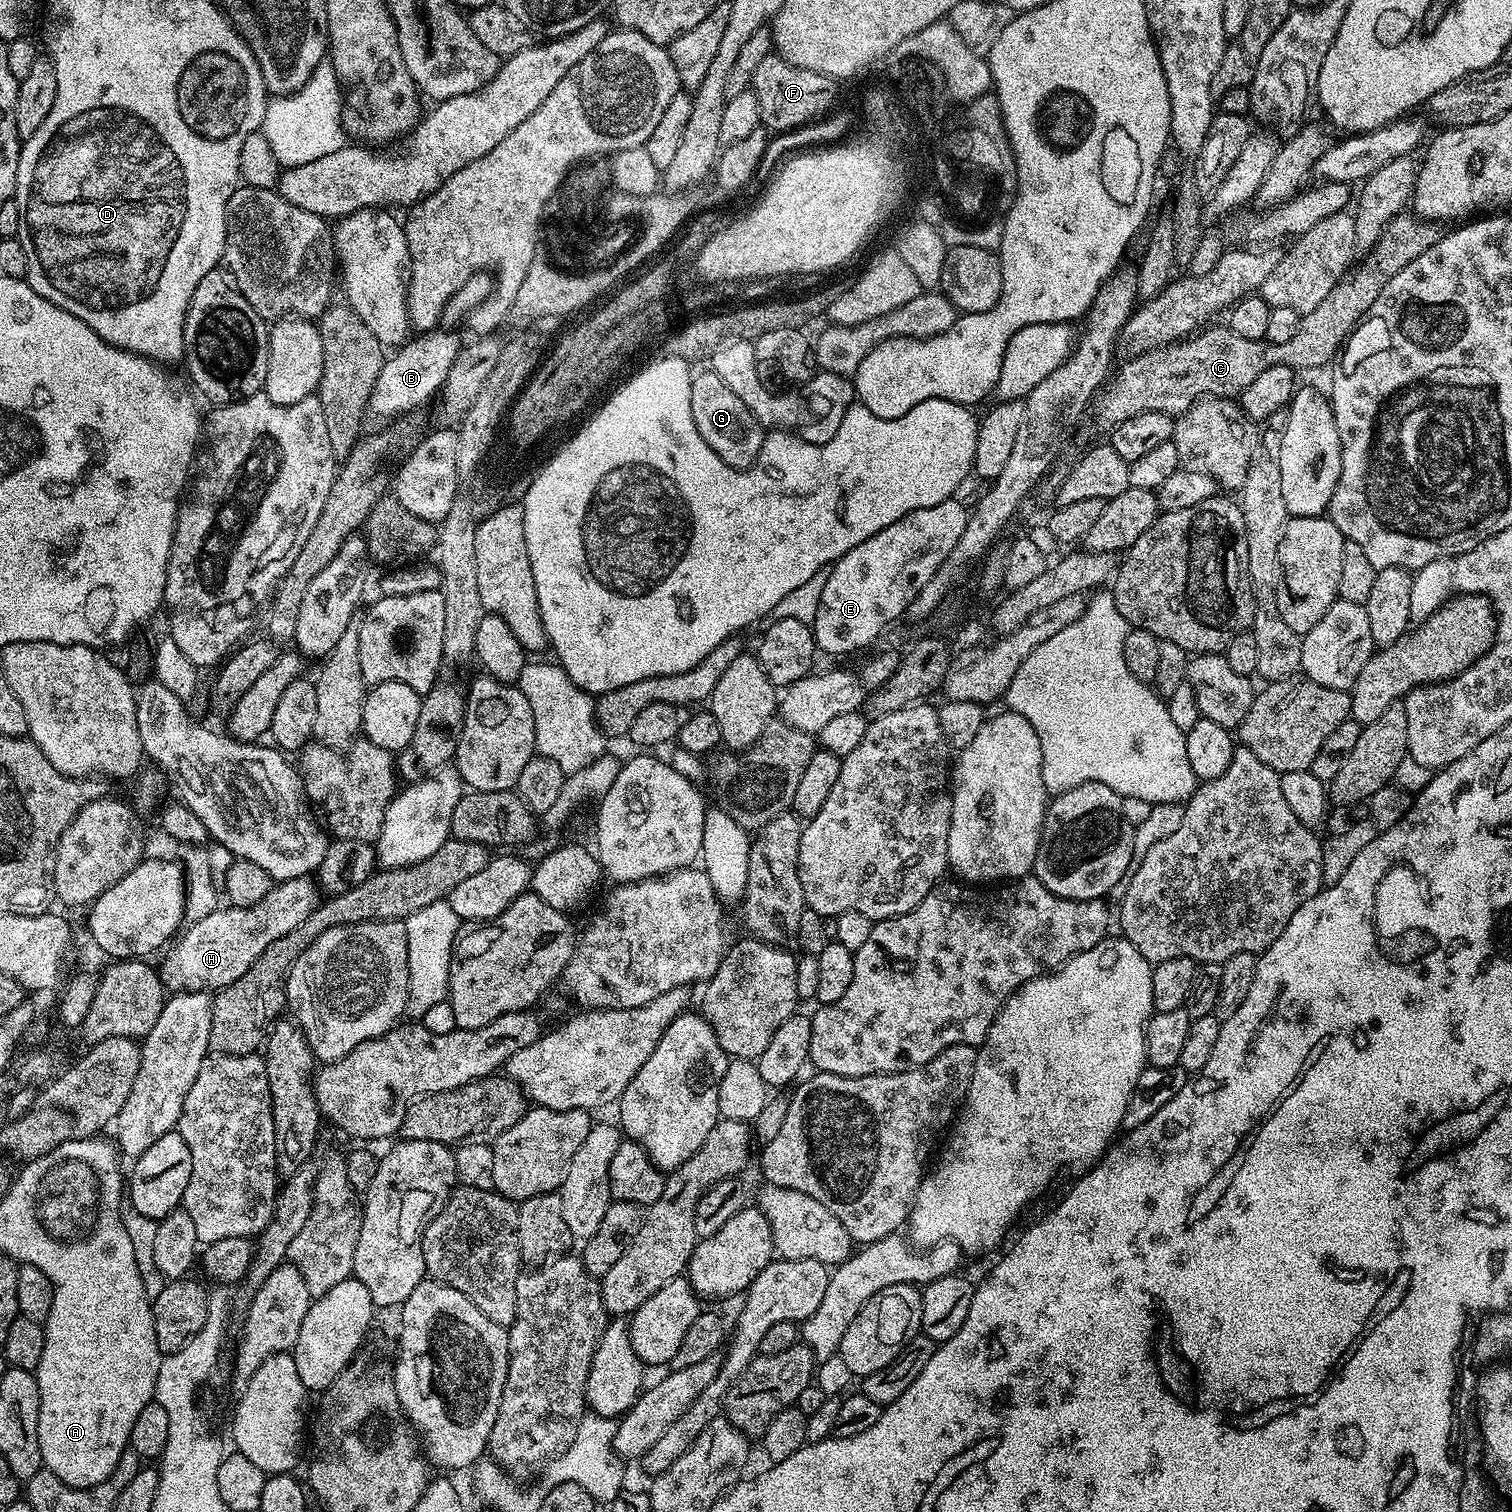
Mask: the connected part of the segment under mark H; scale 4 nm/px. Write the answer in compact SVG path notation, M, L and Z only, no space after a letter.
M299 876L293 880L279 881L272 887L270 894L266 894L266 898L262 898L262 902L252 908L224 906L201 920L191 921L179 933L175 941L177 944L169 950L164 960L162 979L165 985L169 989L186 992L226 987L230 982L242 978L242 974L254 966L266 946L290 934L290 930L296 926L302 926L302 922L310 918L321 900L317 881L308 876Z

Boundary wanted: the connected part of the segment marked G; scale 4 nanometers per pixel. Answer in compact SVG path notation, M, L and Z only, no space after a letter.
M711 370L705 372L697 371L692 378L690 386L690 410L694 418L694 426L698 426L698 434L710 447L722 458L724 464L731 468L743 470L751 468L756 463L756 458L760 454L760 447L764 441L765 429L746 410L746 402L718 378L718 374Z

